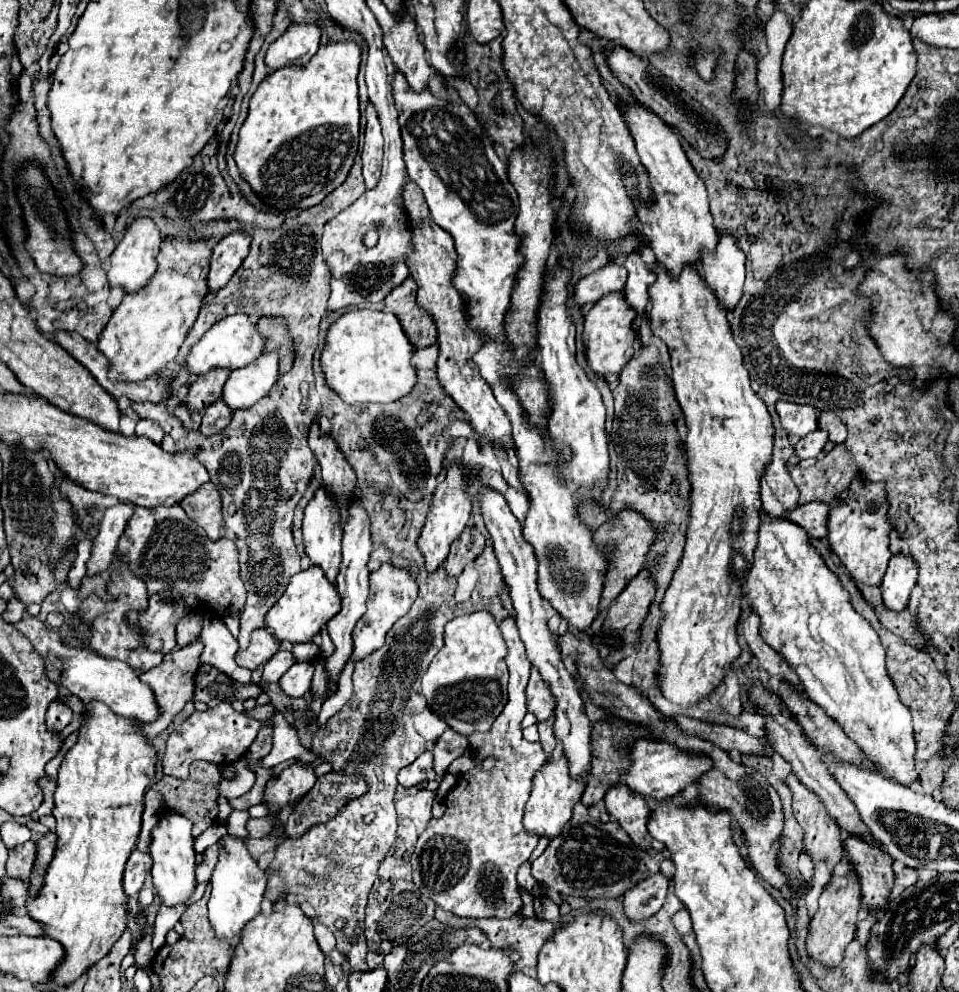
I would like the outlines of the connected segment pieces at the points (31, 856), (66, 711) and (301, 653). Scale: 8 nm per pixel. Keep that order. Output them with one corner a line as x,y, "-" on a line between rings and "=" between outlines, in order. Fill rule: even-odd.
27,841
23,845
9,849
9,859
7,859
5,869
7,869
7,875
27,881
31,875
33,863
35,863
35,843
=
53,701
47,709
47,719
45,719
47,731
59,733
61,729
65,729
71,723
71,719
73,719
73,711
67,705
=
309,641
309,643
293,643
293,655
297,661
313,661
319,655
319,647

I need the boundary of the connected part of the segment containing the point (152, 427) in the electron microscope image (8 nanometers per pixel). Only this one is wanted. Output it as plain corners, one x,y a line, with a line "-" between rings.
141,419
141,421
137,423
135,433
149,437
149,439
151,439
153,443
157,443
157,445
161,443
161,439
163,439
163,435
165,435
165,431
163,431
155,421
149,421
149,419

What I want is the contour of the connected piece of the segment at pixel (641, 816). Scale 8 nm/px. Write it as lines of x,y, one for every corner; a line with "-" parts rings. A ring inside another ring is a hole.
617,783
611,785
609,791
603,797
605,801
605,809
609,813
609,817
613,817
631,837
633,843
637,843
639,847
643,847
645,851
651,851
651,845
647,845
647,839
651,839
651,835
647,833
647,815
649,805
645,803
645,799
637,793
633,793
627,785

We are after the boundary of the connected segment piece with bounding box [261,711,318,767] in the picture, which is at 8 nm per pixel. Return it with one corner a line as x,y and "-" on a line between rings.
277,711
273,716
273,743
271,753
261,759
263,767
275,767
277,763
289,761
289,759
301,759
305,763
313,763
318,758
312,751
307,751
299,737
297,731
290,726
285,717

